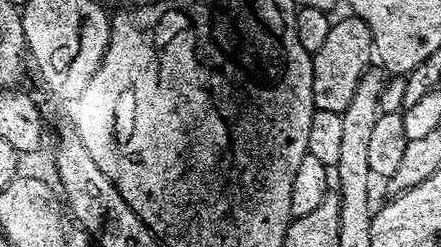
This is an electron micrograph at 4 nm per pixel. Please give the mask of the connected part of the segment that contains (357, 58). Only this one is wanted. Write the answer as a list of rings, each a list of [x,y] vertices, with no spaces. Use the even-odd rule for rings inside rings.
[[[354,16],[336,17],[329,28],[329,37],[321,48],[311,55],[313,64],[313,100],[316,110],[337,112],[342,114],[349,108],[353,96],[357,92],[357,84],[361,84],[361,76],[372,69],[375,41],[373,32],[365,20]]]

